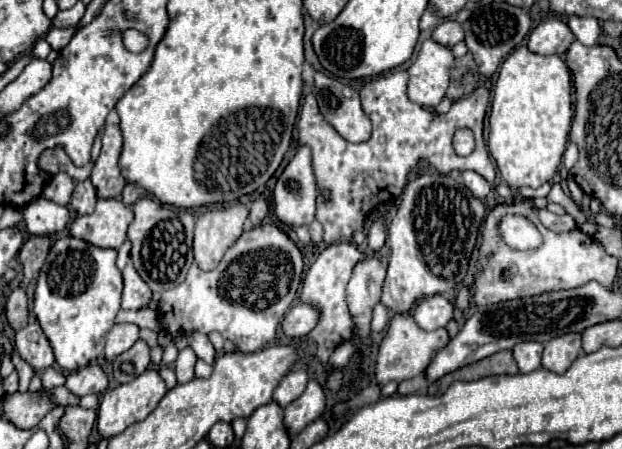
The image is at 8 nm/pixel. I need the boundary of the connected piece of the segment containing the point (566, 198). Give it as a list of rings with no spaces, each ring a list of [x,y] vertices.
[[[558,183],[552,185],[552,191],[550,191],[550,195],[548,195],[548,201],[550,201],[550,203],[558,203],[558,205],[562,205],[562,207],[574,217],[574,221],[576,221],[578,227],[580,227],[582,223],[586,223],[586,215],[572,203],[570,195],[562,189],[562,185],[558,185]]]

